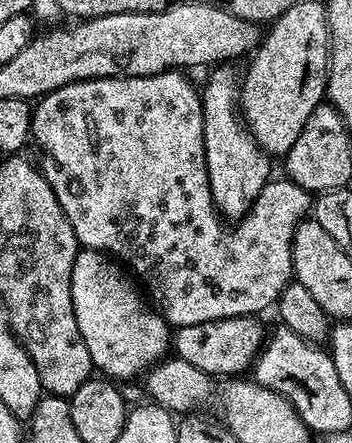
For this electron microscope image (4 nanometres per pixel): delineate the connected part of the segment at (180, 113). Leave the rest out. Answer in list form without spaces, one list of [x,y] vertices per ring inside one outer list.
[[[168,69],[165,73],[155,73],[145,77],[93,77],[90,81],[72,81],[68,85],[58,87],[53,93],[44,94],[35,102],[32,111],[31,140],[34,145],[36,141],[37,147],[40,148],[38,168],[44,174],[46,183],[50,183],[66,219],[70,219],[70,227],[74,231],[77,242],[85,249],[95,249],[96,252],[123,263],[131,270],[134,277],[134,272],[136,272],[135,280],[143,286],[146,293],[146,288],[148,288],[147,296],[150,298],[151,304],[172,327],[210,323],[231,317],[250,317],[263,314],[263,309],[271,310],[282,295],[284,288],[294,280],[292,276],[292,236],[301,221],[309,216],[314,204],[313,194],[309,193],[307,189],[298,187],[293,181],[270,179],[266,183],[266,187],[262,187],[258,199],[250,207],[247,215],[231,227],[226,224],[225,218],[220,216],[212,201],[208,186],[206,155],[204,154],[204,103],[197,86],[195,89],[191,79],[184,73],[187,72],[180,69]]]

